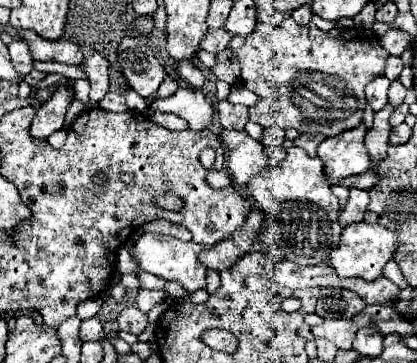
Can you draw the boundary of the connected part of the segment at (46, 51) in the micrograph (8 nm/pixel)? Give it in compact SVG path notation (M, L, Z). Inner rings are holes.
M19 32L23 34L23 40L31 44L31 54L35 60L49 60L73 66L83 66L85 62L81 48L69 40L43 40L41 36L35 36L35 32Z

